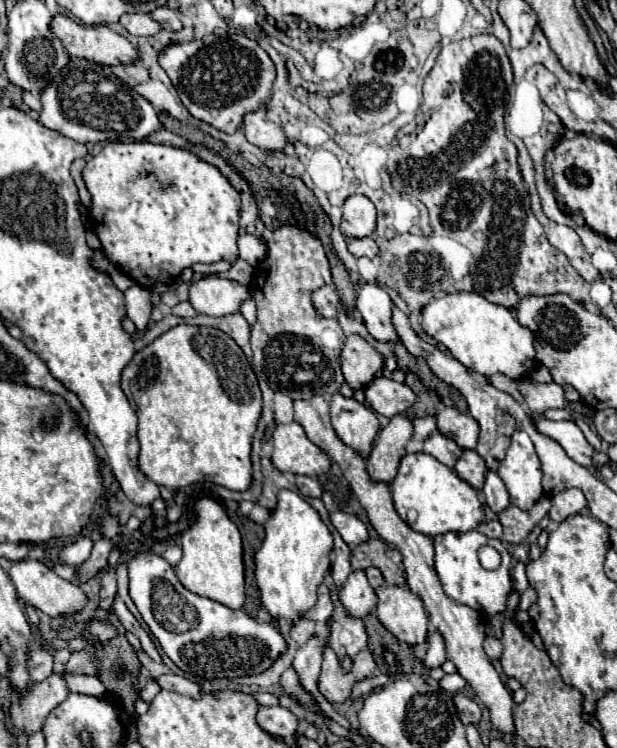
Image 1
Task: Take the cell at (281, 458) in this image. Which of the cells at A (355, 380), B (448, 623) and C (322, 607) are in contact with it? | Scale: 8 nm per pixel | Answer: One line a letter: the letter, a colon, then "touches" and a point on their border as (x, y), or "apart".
A: apart
B: touches (308, 436)
C: apart

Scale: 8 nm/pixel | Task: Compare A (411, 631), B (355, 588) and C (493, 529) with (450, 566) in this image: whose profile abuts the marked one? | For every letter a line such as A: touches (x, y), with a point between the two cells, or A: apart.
A: apart
B: apart
C: touches (486, 534)

